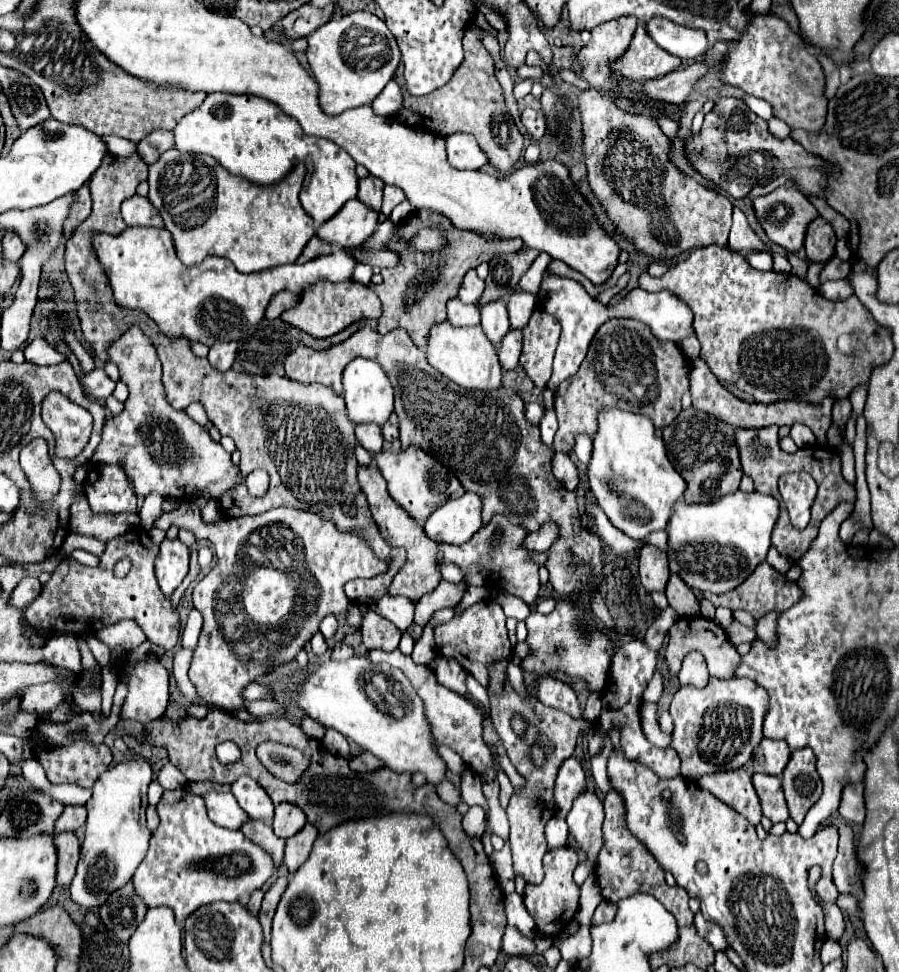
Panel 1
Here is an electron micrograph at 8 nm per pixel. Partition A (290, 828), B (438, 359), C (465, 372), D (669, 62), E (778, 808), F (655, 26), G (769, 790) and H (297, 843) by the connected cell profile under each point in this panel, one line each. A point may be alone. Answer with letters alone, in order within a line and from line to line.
A
B C
D
E G
F
H

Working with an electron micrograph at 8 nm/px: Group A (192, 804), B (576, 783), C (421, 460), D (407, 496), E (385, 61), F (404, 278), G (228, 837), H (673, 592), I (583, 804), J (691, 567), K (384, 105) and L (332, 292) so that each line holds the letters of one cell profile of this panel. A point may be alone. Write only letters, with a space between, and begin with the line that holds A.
A G
B
C D
E
F
H
I
J
K
L

